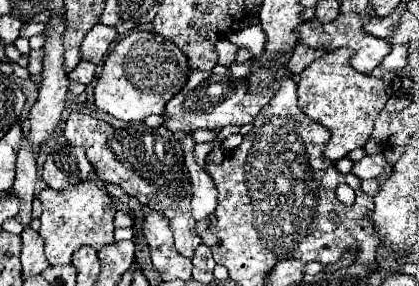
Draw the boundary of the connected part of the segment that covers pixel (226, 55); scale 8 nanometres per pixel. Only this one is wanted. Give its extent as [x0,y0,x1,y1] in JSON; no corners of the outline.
[215,39,237,67]

